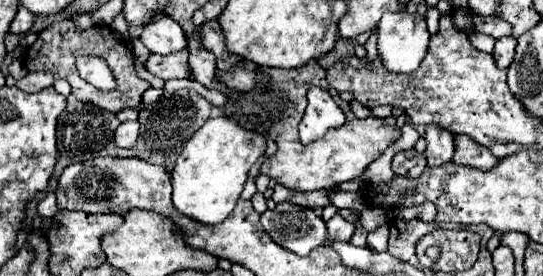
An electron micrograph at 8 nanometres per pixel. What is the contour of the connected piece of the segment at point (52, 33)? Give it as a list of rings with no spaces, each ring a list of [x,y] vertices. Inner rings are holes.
[[[57,21],[51,27],[47,27],[45,31],[41,31],[39,39],[29,47],[27,59],[25,59],[25,67],[29,71],[51,71],[55,77],[67,79],[71,83],[71,93],[79,101],[97,105],[97,107],[107,109],[111,113],[119,113],[121,109],[127,109],[127,107],[139,109],[143,93],[149,87],[147,81],[137,77],[137,71],[135,71],[135,65],[133,65],[131,47],[127,45],[127,41],[121,35],[113,33],[113,29],[109,25],[93,25],[93,27],[81,31],[81,29],[75,27],[73,21]],[[79,55],[103,57],[111,65],[111,69],[115,71],[115,79],[117,79],[119,89],[115,89],[115,91],[99,91],[99,89],[91,87],[87,81],[83,81],[79,77],[77,69],[75,69],[75,59]]]

